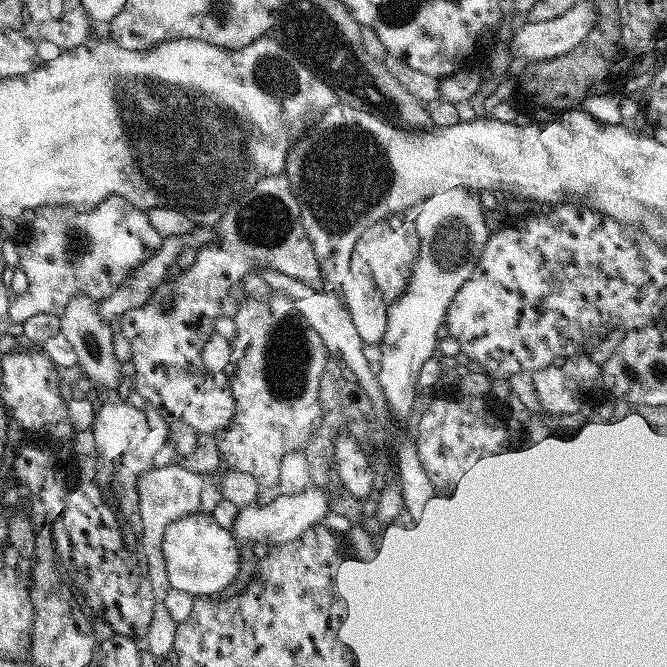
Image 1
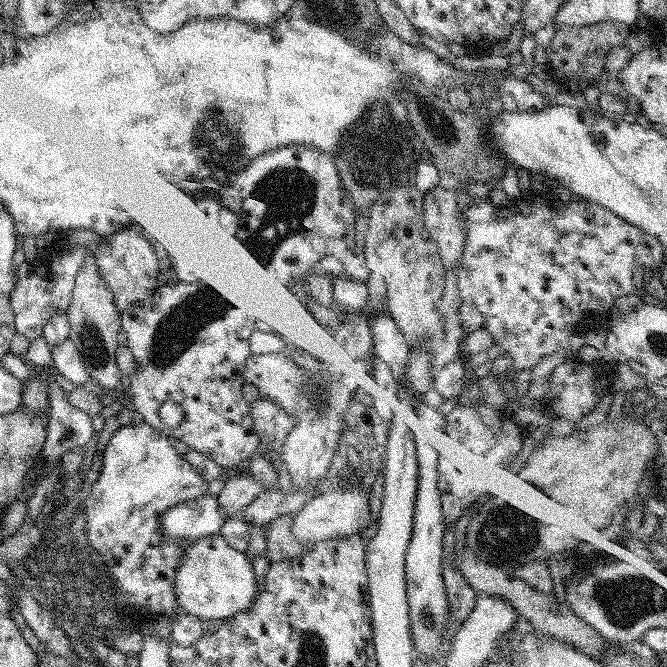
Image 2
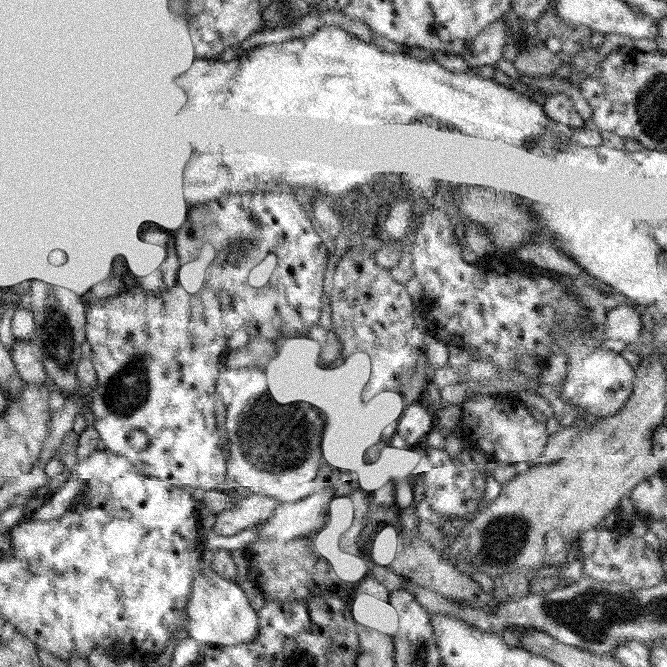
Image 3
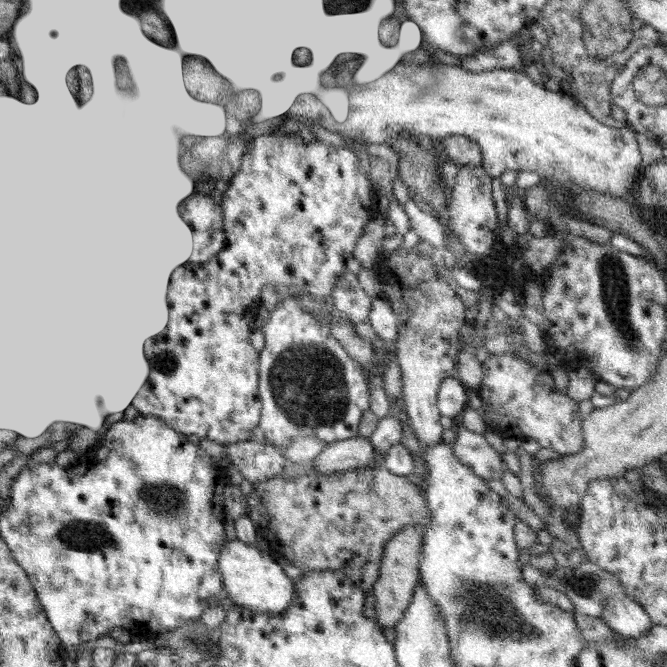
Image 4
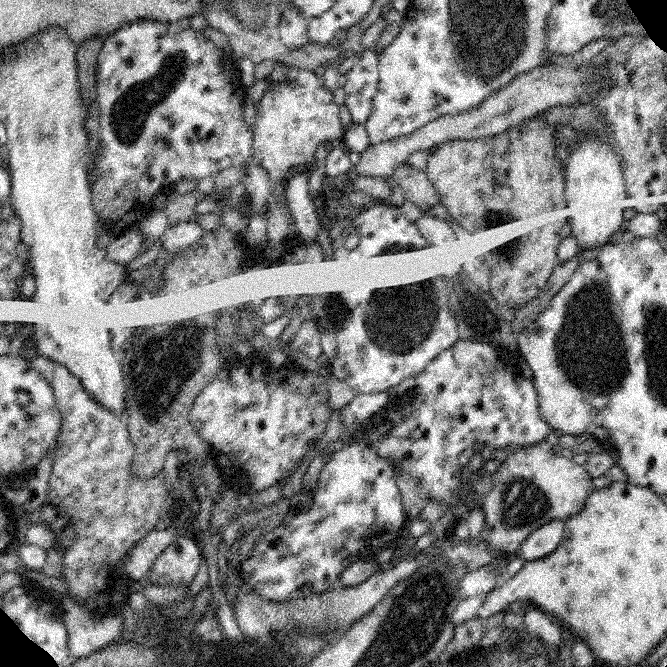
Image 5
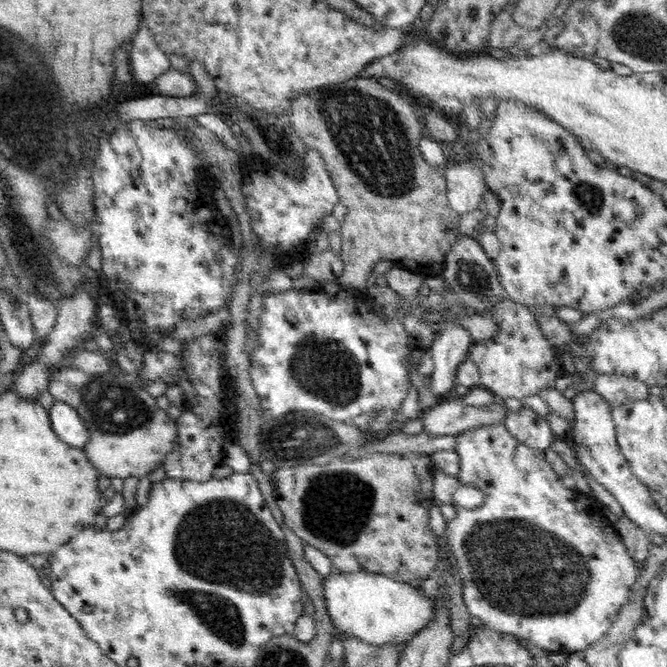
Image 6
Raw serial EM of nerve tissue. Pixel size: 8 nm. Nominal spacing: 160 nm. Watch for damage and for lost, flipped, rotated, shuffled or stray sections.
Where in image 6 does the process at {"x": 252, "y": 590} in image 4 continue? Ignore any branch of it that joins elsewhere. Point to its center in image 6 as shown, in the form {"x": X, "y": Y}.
{"x": 371, "y": 607}

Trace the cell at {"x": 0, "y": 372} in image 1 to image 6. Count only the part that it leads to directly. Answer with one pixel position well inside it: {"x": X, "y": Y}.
{"x": 71, "y": 428}

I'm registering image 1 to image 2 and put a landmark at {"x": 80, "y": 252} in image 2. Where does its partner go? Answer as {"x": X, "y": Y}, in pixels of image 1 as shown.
{"x": 69, "y": 236}

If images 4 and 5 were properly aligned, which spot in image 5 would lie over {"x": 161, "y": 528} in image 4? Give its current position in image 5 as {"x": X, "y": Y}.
{"x": 614, "y": 334}

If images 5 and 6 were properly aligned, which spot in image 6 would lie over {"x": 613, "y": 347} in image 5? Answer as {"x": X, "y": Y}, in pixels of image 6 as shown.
{"x": 206, "y": 560}

